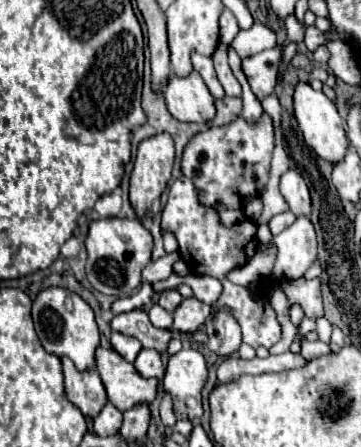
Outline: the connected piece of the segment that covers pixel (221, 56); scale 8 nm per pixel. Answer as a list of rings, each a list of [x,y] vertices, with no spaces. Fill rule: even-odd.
[[[225,43],[215,51],[213,55],[215,61],[215,71],[217,71],[217,79],[223,85],[227,95],[241,95],[241,83],[237,81],[237,77],[233,75],[229,63],[227,63],[227,55],[225,55]]]

